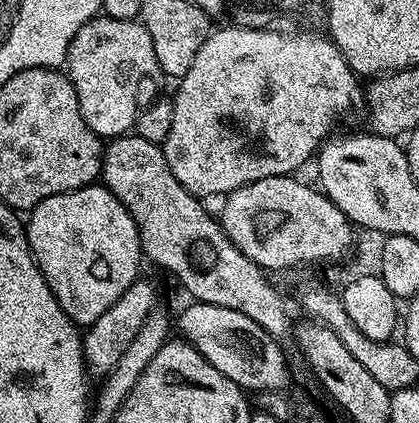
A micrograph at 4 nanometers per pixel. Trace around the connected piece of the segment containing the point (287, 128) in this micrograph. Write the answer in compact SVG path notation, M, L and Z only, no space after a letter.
M229 26L211 30L192 61L192 69L180 76L182 84L172 98L170 132L164 144L168 169L188 193L199 197L225 197L245 183L273 175L294 175L300 165L315 158L338 118L364 99L363 88L358 88L359 76L325 34Z

